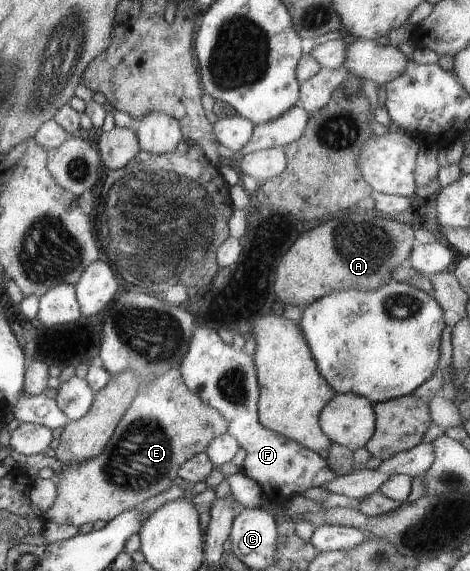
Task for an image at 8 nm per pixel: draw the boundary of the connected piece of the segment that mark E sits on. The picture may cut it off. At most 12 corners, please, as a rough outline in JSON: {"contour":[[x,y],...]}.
{"contour":[[178,368],[146,380],[102,452],[52,474],[43,520],[112,520],[227,432]]}

